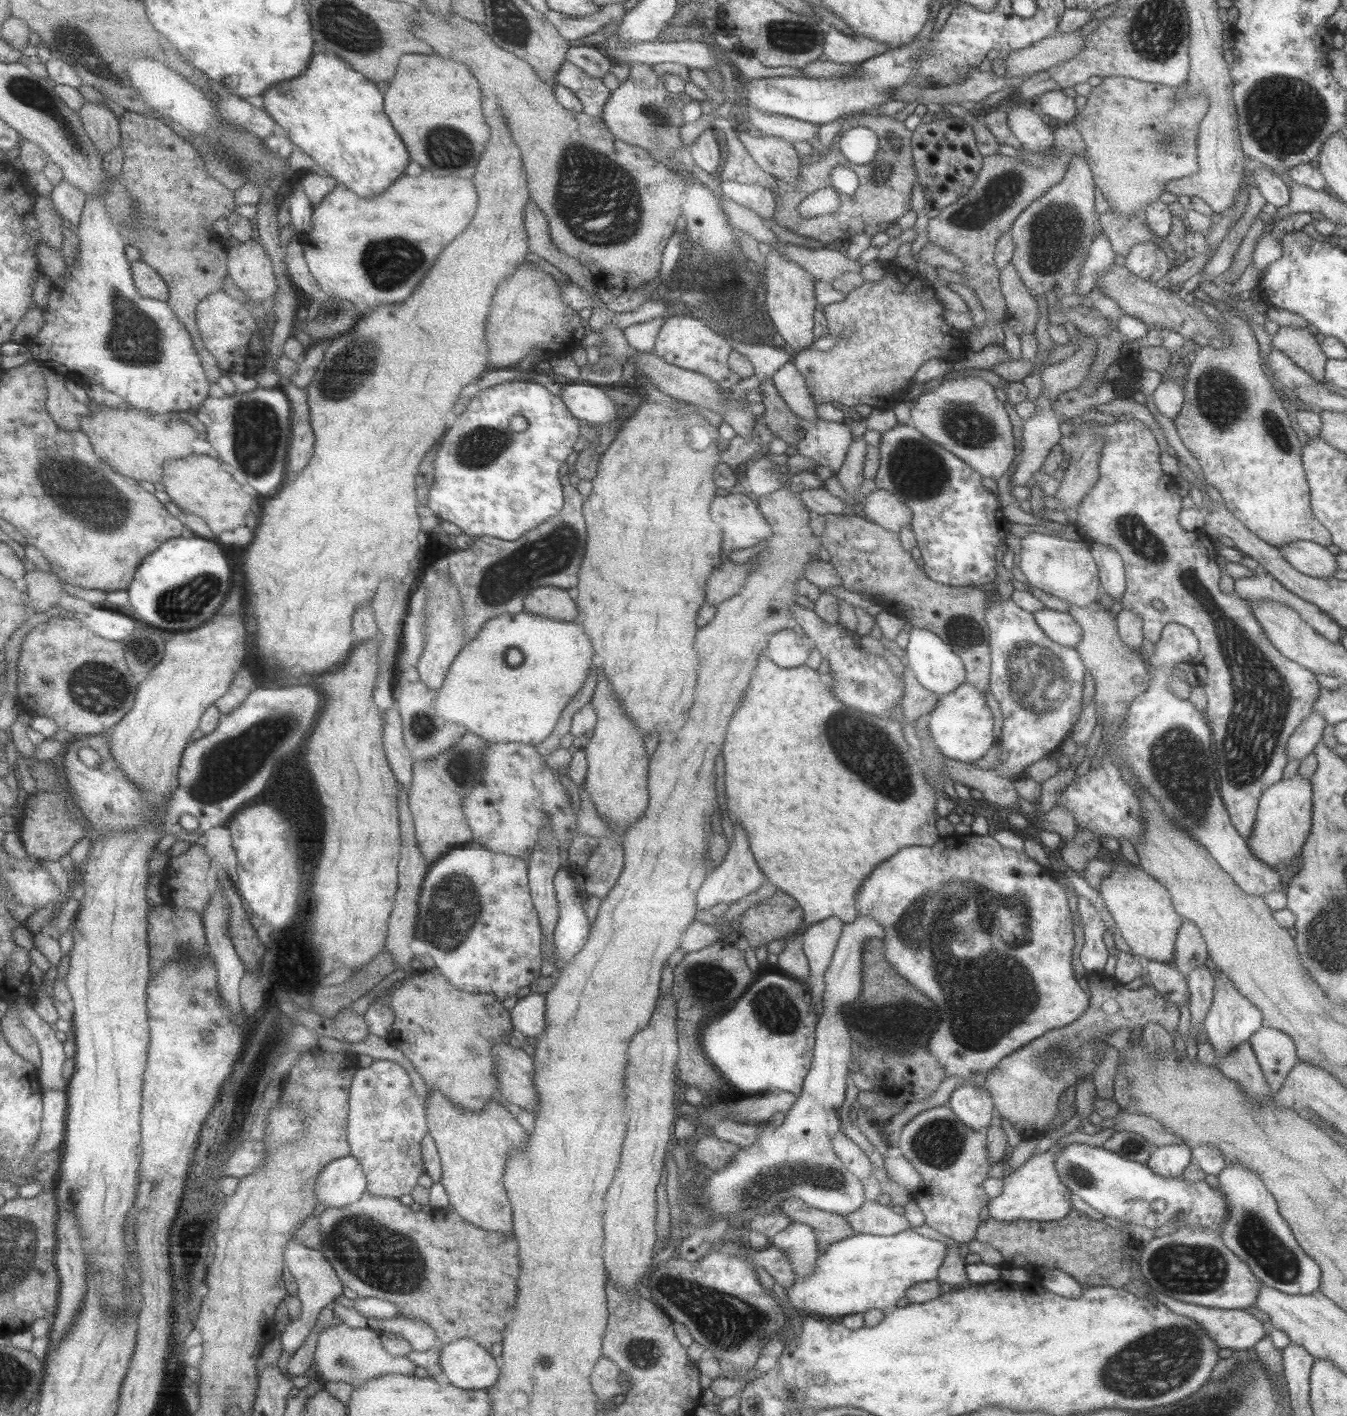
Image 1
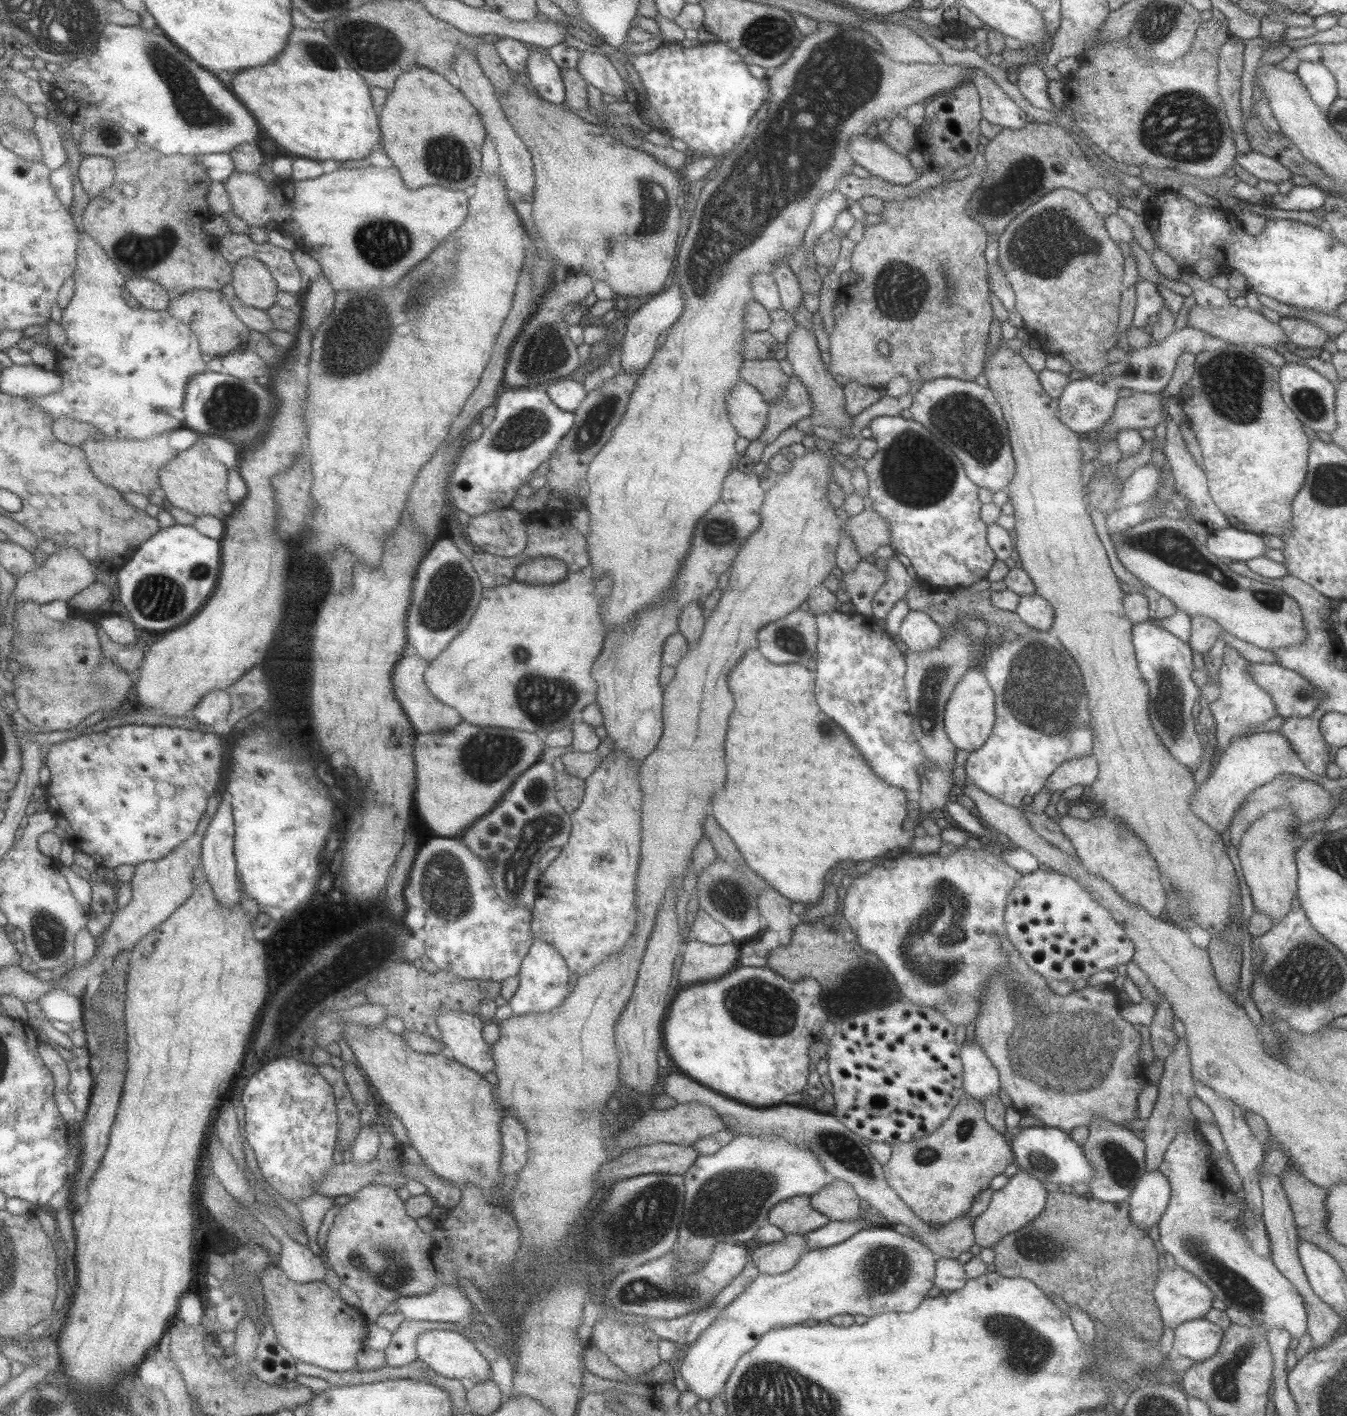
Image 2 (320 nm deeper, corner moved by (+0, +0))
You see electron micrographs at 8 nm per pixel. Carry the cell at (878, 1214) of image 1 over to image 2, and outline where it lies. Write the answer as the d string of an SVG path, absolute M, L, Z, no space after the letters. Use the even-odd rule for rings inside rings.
M833 1179L808 1197L809 1206L824 1214L830 1221L850 1221L856 1219L861 1212L860 1198L844 1180Z

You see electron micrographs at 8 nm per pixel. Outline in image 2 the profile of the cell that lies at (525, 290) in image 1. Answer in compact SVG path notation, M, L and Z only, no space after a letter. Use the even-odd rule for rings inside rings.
M515 82L499 96L499 102L508 123L531 155L534 168L530 216L541 240L531 239L536 254L530 270L532 305L528 318L536 311L541 295L555 280L551 256L553 260L559 260L564 272L582 272L594 281L603 280L614 296L635 300L637 296L656 295L664 290L663 282L669 276L679 244L680 207L675 205L675 199L685 192L669 162L658 162L647 152L619 143L608 129L581 119L565 105L542 100Z

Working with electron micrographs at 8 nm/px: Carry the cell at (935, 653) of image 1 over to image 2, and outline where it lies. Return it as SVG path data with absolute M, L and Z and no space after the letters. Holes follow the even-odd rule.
M914 610L903 617L898 635L906 648L913 652L933 648L945 636L925 611Z

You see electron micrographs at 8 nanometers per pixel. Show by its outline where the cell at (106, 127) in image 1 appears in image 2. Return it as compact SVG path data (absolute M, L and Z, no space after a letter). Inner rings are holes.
M98 155L84 156L79 167L79 180L89 200L110 190L115 179L115 160Z

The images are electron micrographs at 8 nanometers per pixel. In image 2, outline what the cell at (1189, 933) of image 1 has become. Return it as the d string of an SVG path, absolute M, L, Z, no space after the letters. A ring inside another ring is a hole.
M1159 996L1156 1011L1152 1021L1148 1024L1149 1043L1155 1058L1165 1060L1175 1049L1178 1037L1173 1031L1173 1011L1171 1005Z

